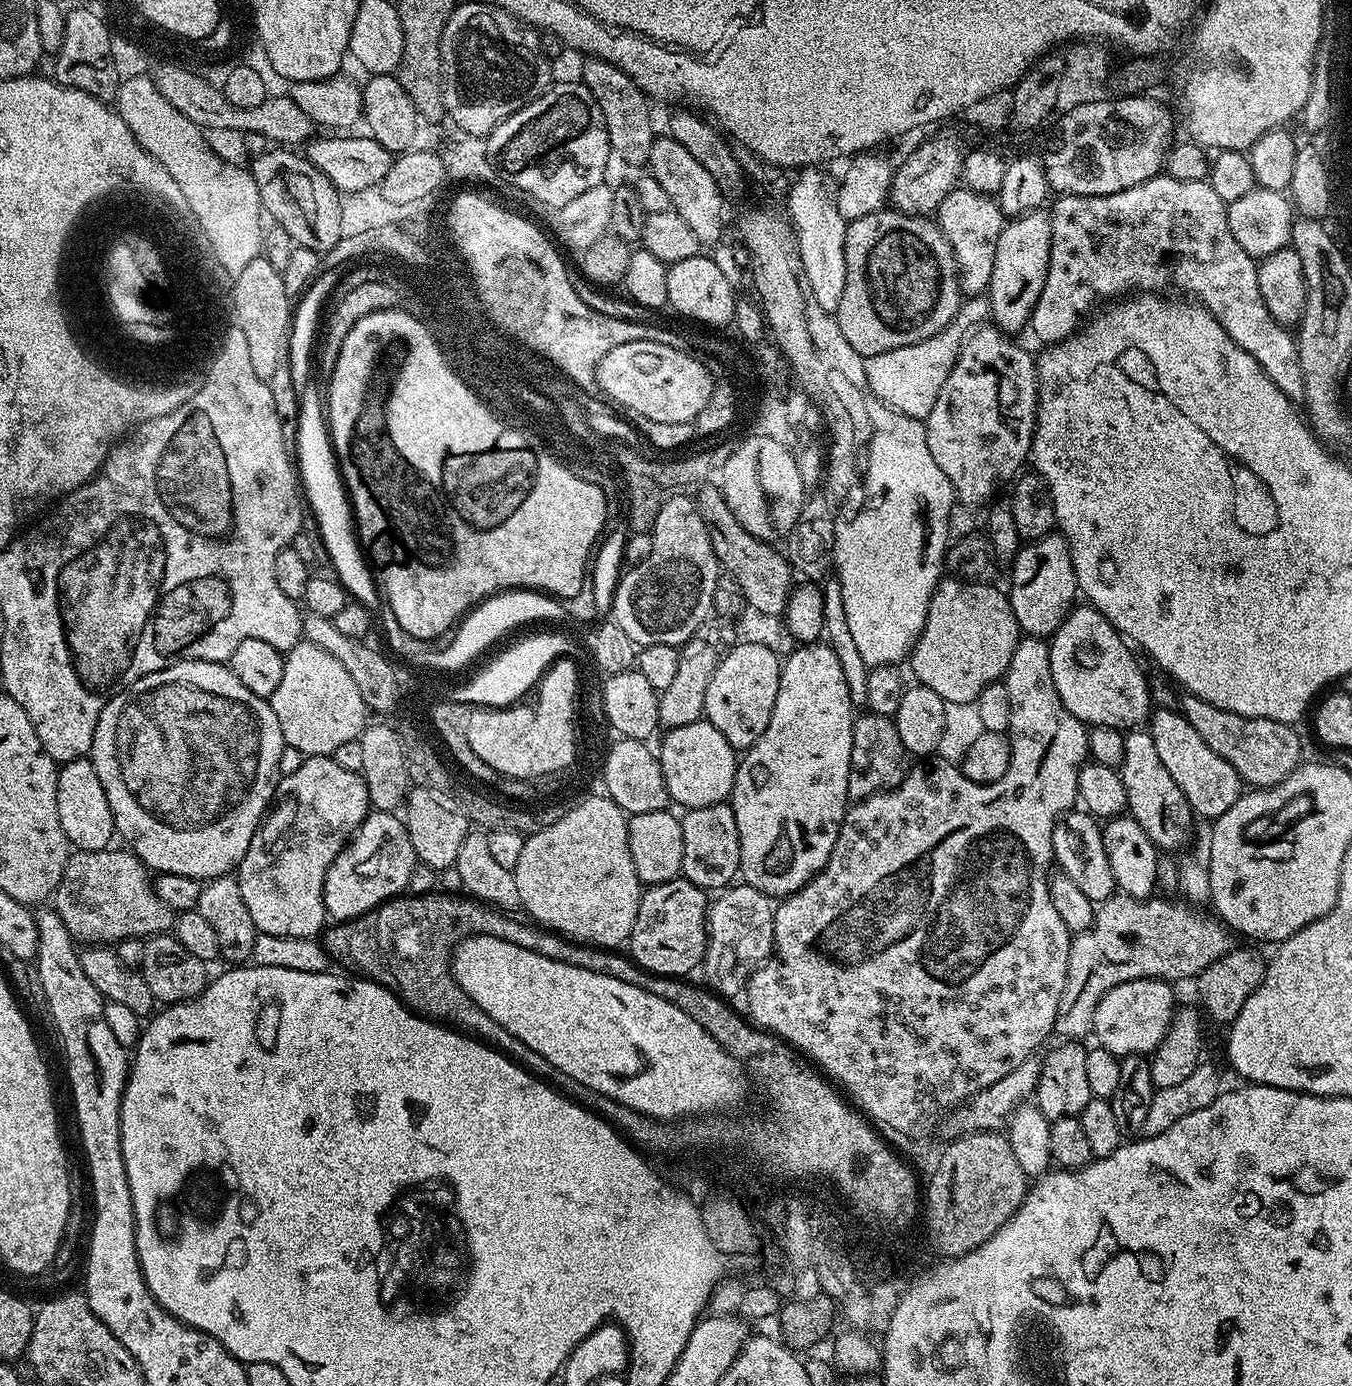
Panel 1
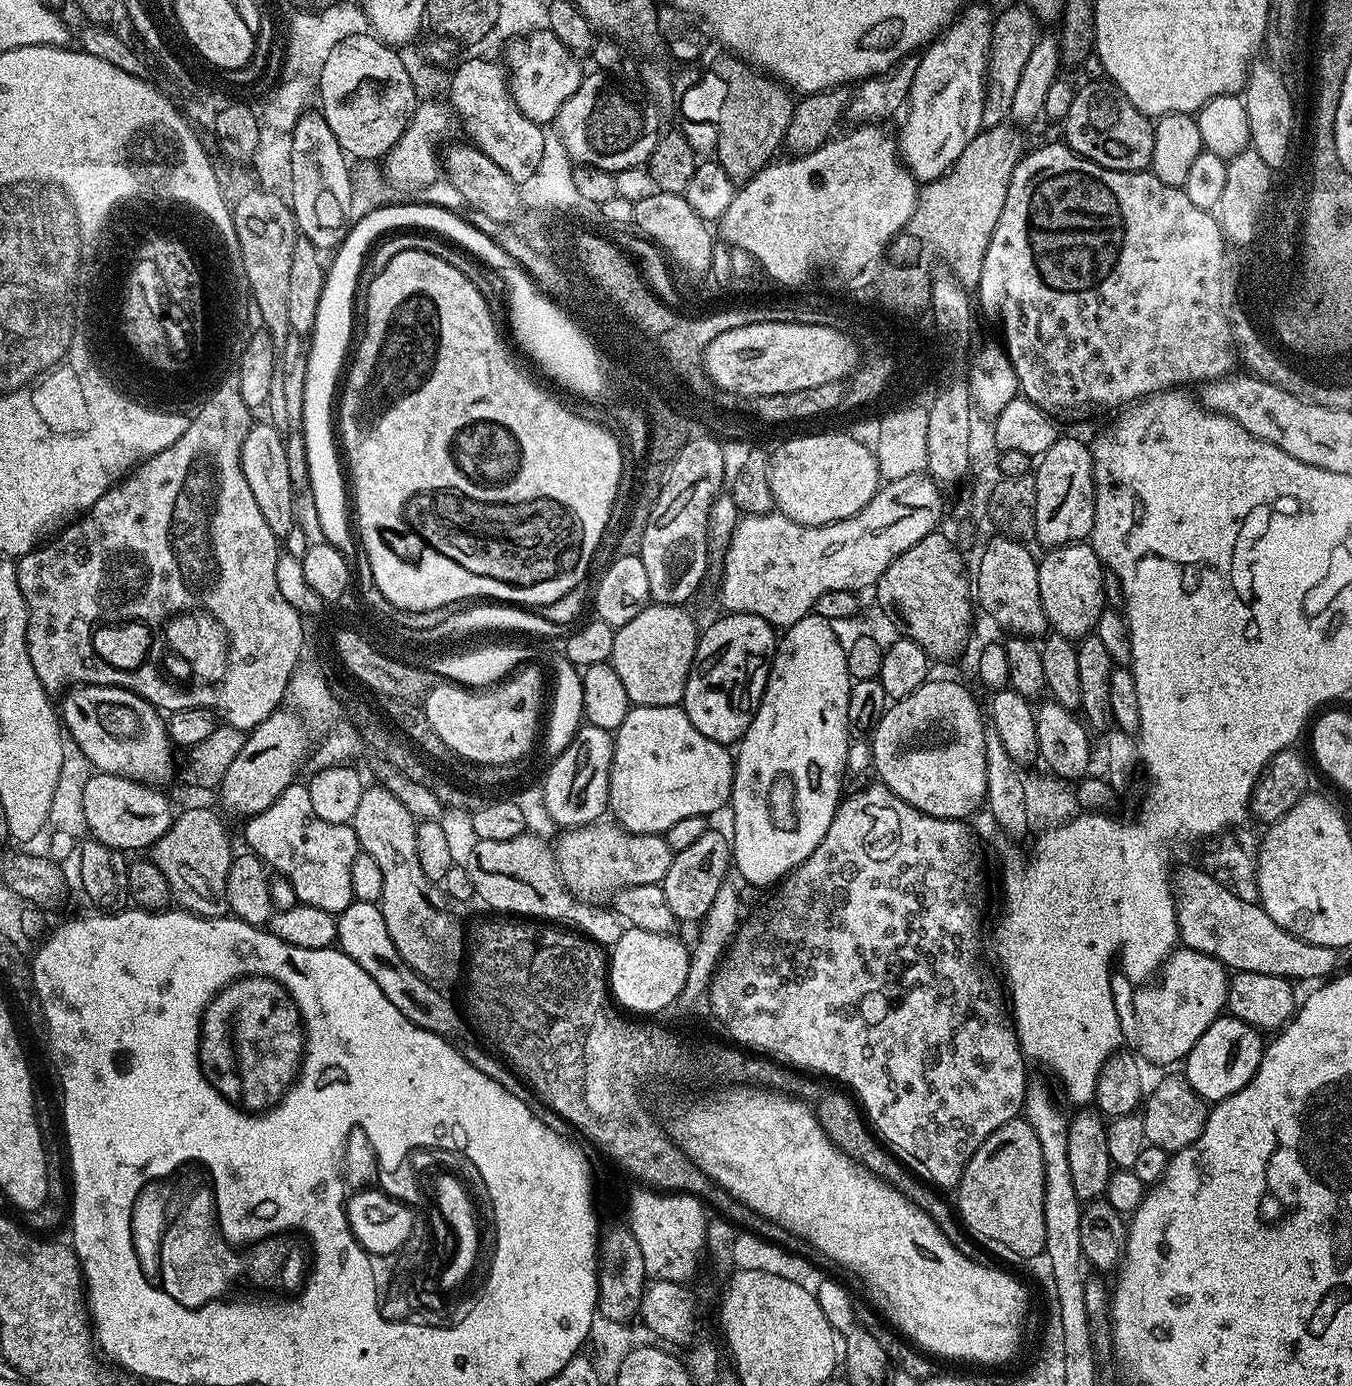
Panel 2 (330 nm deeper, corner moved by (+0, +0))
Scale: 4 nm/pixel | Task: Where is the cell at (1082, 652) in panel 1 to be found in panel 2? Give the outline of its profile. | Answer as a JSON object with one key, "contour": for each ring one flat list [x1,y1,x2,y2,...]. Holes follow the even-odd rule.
{"contour":[[1091,543,1063,544,1043,553,1038,563,1038,590,1042,610,1051,631,1076,642,1095,629,1098,618,1106,610,1103,594,1103,574,1106,571]]}

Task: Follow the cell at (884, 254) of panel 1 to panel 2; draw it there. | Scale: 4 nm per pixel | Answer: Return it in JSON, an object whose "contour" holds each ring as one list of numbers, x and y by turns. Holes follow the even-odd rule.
{"contour":[[1008,122,993,128,984,128,972,139,970,146,966,146,962,154,958,154,955,164,943,176,927,181,919,189,916,209,907,227,914,232,917,241,925,240,944,259,945,266,952,271,951,279,965,290,976,290,980,287,982,262,986,258,994,226,998,226,1002,206,1006,206,1006,190,1010,190,1010,178,1014,174,1016,163,1026,151,1020,132,1019,127]]}

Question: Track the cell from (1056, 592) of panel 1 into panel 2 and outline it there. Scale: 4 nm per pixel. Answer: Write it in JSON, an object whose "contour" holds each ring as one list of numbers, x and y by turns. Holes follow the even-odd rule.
{"contour":[[1061,435,1039,457,1034,477,1037,484,1035,543,1040,543,1041,549,1051,550,1063,544,1087,541,1096,527,1093,449,1072,436]]}

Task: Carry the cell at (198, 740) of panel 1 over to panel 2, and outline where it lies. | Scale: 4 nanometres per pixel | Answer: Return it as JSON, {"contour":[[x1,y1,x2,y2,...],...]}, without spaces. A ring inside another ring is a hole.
{"contour":[[103,684,73,687,64,698,63,727,70,739,80,747,80,755,96,772,130,778,137,780,139,784,149,786,164,786,160,784,166,783,171,778,174,744,169,739,165,717,151,702,129,692,127,688,110,688]]}

